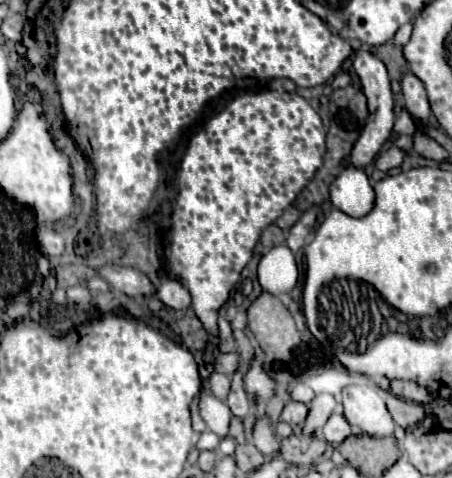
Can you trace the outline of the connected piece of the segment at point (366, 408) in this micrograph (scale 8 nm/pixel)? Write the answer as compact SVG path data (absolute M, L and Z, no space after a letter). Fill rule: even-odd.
M352 384L342 390L346 420L370 436L392 436L394 420L376 388Z

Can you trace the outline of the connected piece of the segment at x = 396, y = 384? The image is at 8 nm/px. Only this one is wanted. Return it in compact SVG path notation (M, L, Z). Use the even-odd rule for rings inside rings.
M392 380L390 390L404 400L414 400L420 404L428 404L432 400L432 394L428 392L428 388L416 384L416 382L410 382L410 380Z

